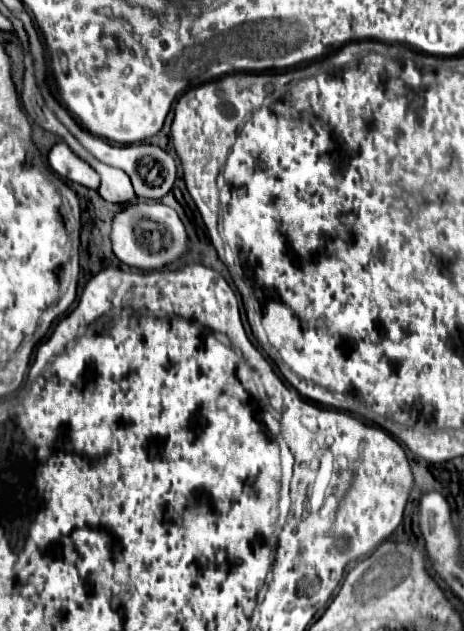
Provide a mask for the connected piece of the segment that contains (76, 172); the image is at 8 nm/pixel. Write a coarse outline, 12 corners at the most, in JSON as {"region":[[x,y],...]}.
{"region":[[67,143],[49,151],[49,165],[63,179],[89,189],[99,187],[95,169]]}

